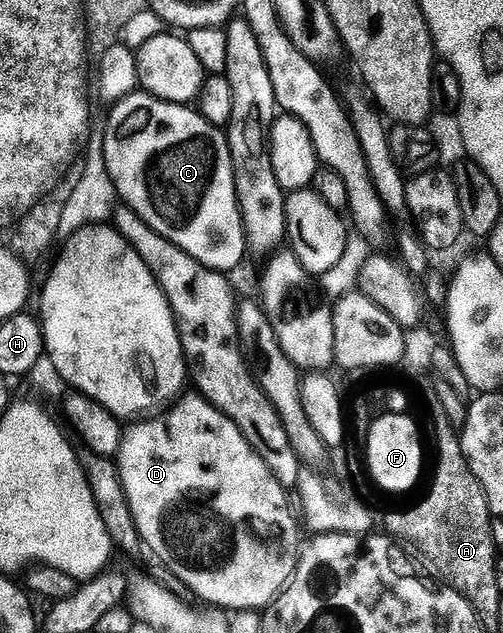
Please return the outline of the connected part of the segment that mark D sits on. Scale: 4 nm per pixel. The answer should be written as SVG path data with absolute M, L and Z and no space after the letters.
M187 396L181 397L177 404L173 407L175 408L174 412L167 416L166 422L146 422L150 420L142 420L137 424L139 426L134 426L125 431L125 434L122 437L122 451L116 456L116 465L118 468L118 475L122 478L122 491L126 493L126 499L128 504L132 508L132 516L136 520L136 528L140 532L142 539L146 541L153 549L156 551L156 556L160 556L160 560L164 560L164 564L168 569L175 574L178 579L190 589L191 595L196 599L203 598L206 602L211 602L214 606L223 606L224 609L230 610L229 612L237 611L265 611L273 602L278 601L279 596L282 594L282 591L289 586L290 581L294 578L294 574L298 571L298 561L302 557L302 547L304 545L304 537L302 538L302 530L298 527L298 518L294 515L294 510L290 507L290 498L288 495L287 487L281 486L276 480L276 476L268 468L268 464L264 464L262 457L257 454L252 448L252 444L248 444L248 440L244 436L244 432L240 432L240 428L236 428L236 424L228 416L224 416L219 412L218 409L213 406L210 402L206 401L205 398L201 396L193 396L194 398L186 398Z

